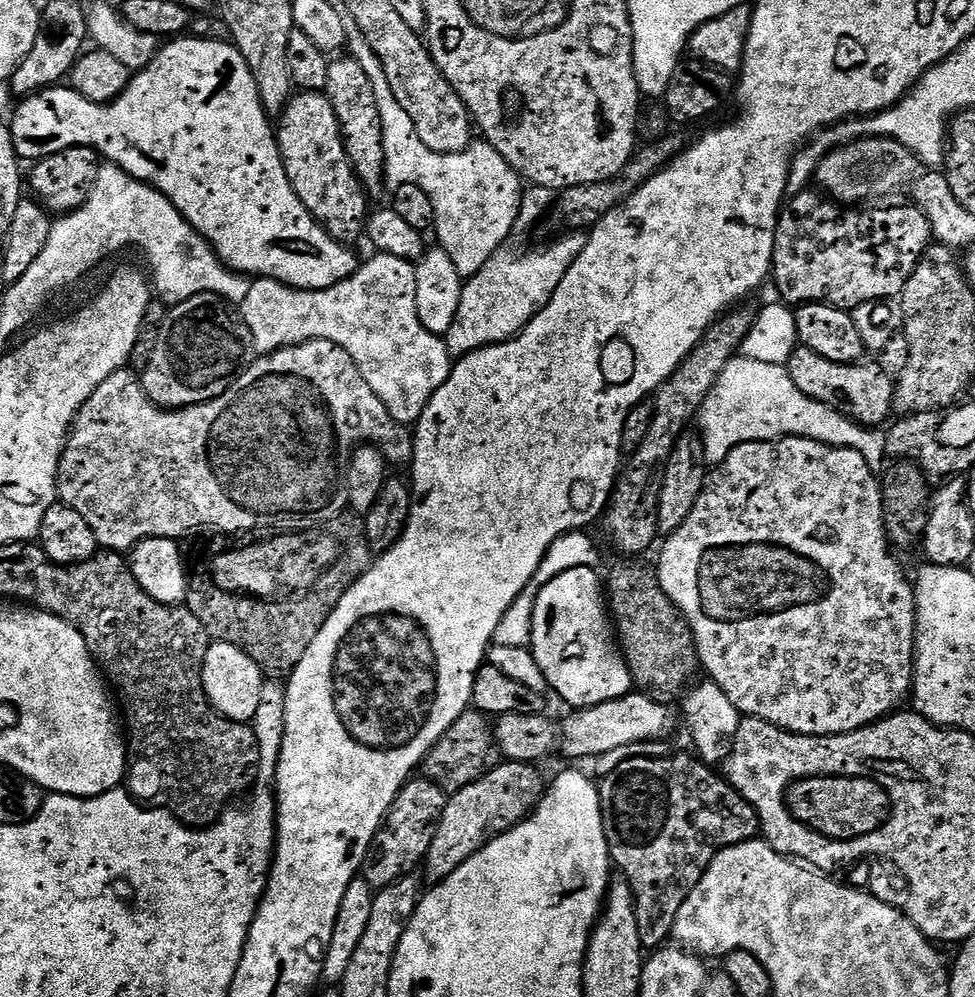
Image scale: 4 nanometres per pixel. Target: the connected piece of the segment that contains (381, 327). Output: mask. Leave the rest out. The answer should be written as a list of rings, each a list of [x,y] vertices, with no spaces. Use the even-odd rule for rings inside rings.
[[[376,254],[373,255],[373,257],[373,260],[368,260],[365,264],[363,261],[350,278],[346,278],[342,282],[338,282],[326,290],[318,290],[317,292],[304,292],[301,288],[289,288],[286,284],[280,284],[276,280],[269,280],[267,278],[253,279],[251,283],[249,283],[246,298],[238,306],[238,311],[250,330],[252,346],[257,353],[267,354],[269,352],[278,352],[281,348],[294,348],[297,344],[305,344],[311,340],[325,340],[326,342],[334,342],[338,346],[342,346],[342,350],[346,350],[346,354],[350,354],[350,358],[354,358],[354,366],[358,366],[362,378],[366,378],[366,382],[370,382],[370,390],[374,390],[374,394],[378,394],[378,398],[382,398],[386,410],[390,410],[392,417],[394,417],[399,424],[412,426],[415,425],[416,421],[419,420],[422,413],[426,410],[426,406],[430,402],[432,395],[444,385],[446,378],[452,373],[454,360],[449,353],[445,337],[436,336],[430,330],[426,330],[426,326],[422,326],[422,322],[418,318],[416,264],[392,256]]]

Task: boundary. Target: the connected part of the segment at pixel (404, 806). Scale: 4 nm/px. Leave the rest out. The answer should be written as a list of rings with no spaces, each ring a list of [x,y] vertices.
[[[413,778],[400,789],[364,859],[362,879],[373,890],[390,886],[403,876],[413,875],[423,865],[430,842],[434,842],[445,799],[445,792],[437,784],[423,778]]]

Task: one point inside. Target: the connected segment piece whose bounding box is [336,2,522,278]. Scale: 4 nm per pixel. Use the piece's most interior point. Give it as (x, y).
(477, 198)

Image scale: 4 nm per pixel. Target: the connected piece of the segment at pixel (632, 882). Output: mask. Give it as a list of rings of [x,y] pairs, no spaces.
[[[671,754],[668,757],[630,757],[624,759],[616,770],[599,781],[600,805],[602,806],[602,818],[604,819],[604,833],[608,839],[608,853],[611,854],[612,863],[618,869],[618,872],[620,868],[619,875],[627,880],[636,899],[636,917],[638,918],[641,949],[659,949],[667,941],[664,939],[669,939],[672,936],[672,927],[678,918],[678,910],[682,910],[682,902],[686,902],[690,890],[694,890],[694,886],[698,886],[702,874],[706,874],[710,862],[718,853],[724,848],[741,844],[747,840],[757,839],[761,835],[760,819],[754,810],[754,806],[750,806],[750,802],[746,802],[746,798],[742,798],[742,794],[736,791],[723,775],[717,774],[715,776],[712,772],[715,771],[699,758],[691,760],[688,756],[677,756],[677,754]]]

